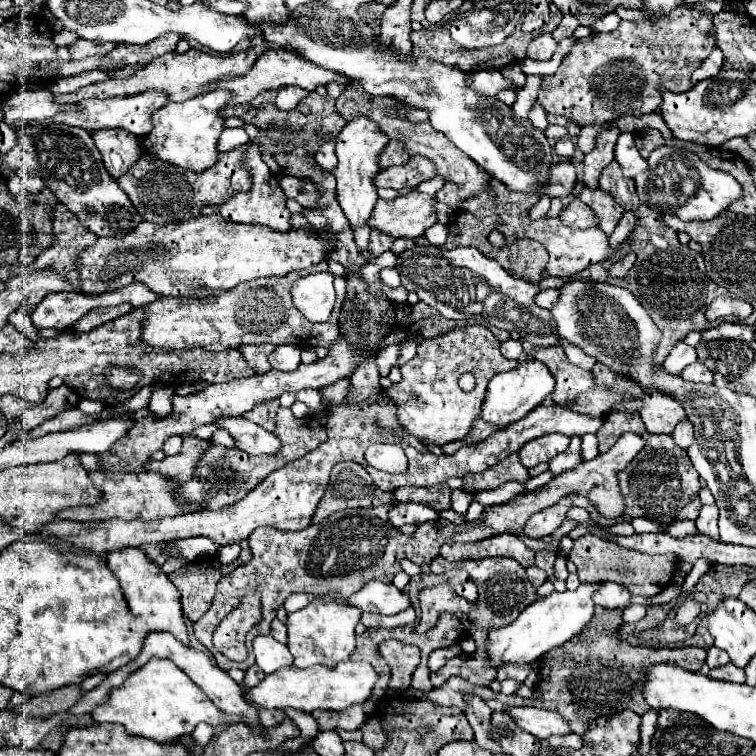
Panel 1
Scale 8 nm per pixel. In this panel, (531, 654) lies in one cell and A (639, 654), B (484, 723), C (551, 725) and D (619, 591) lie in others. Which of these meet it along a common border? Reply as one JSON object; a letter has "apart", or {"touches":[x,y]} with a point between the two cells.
{"A":{"touches":[573,637]},"B":"apart","C":"apart","D":{"touches":[593,593]}}

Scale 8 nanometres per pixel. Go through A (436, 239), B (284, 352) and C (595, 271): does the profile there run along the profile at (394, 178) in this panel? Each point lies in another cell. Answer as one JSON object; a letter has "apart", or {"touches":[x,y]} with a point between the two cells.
{"A":"apart","B":"apart","C":"apart"}

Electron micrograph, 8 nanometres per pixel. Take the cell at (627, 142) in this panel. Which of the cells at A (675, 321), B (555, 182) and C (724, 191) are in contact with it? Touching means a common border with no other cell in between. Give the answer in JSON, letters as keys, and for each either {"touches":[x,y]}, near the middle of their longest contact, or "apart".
{"A":{"touches":[622,170]},"B":"apart","C":{"touches":[642,171]}}

